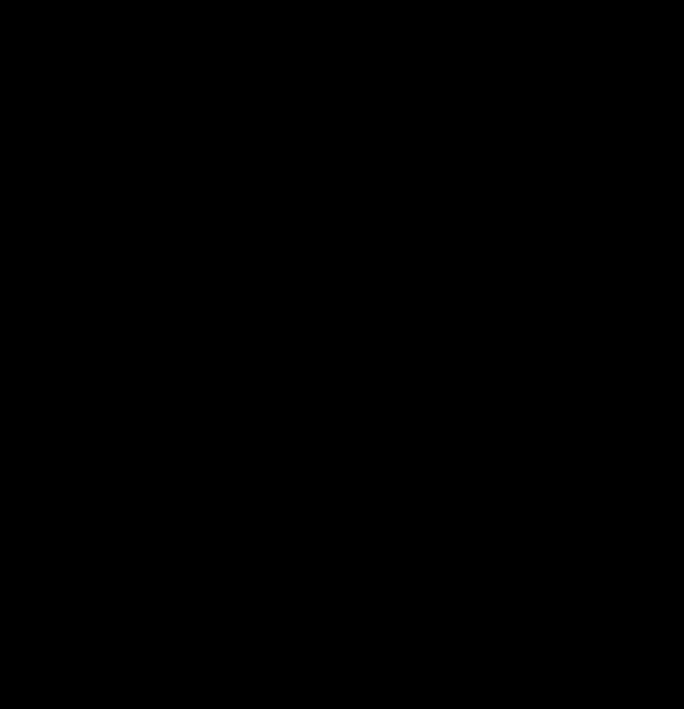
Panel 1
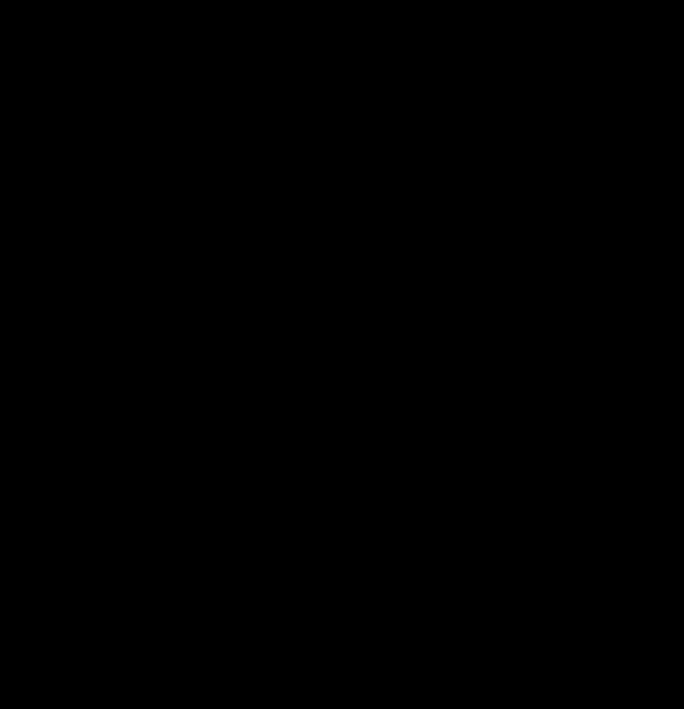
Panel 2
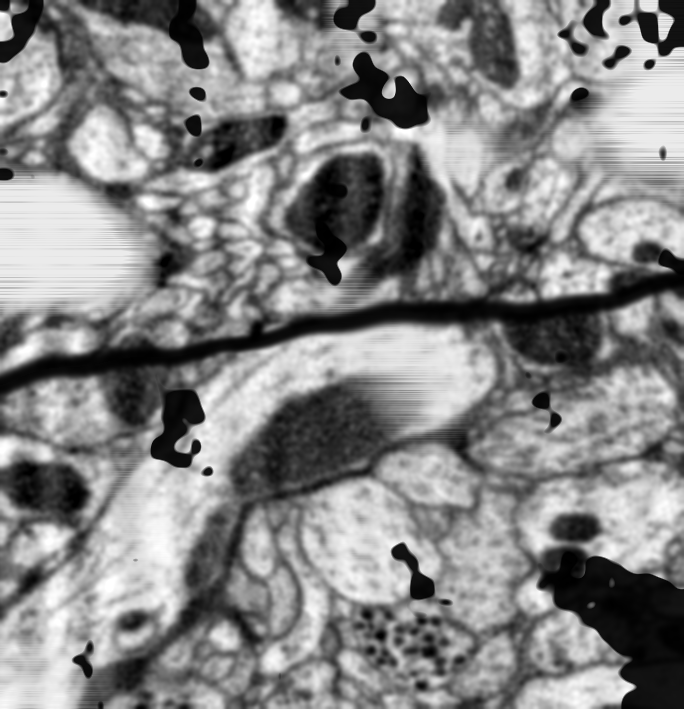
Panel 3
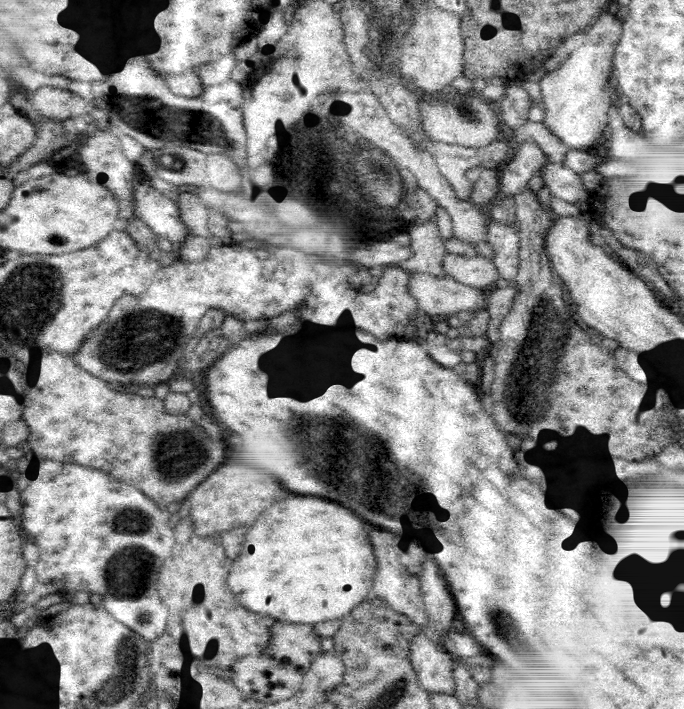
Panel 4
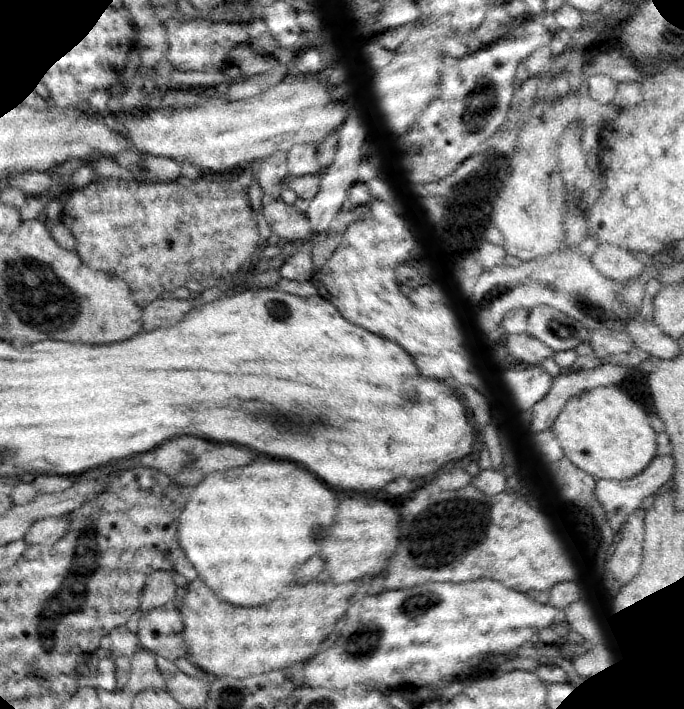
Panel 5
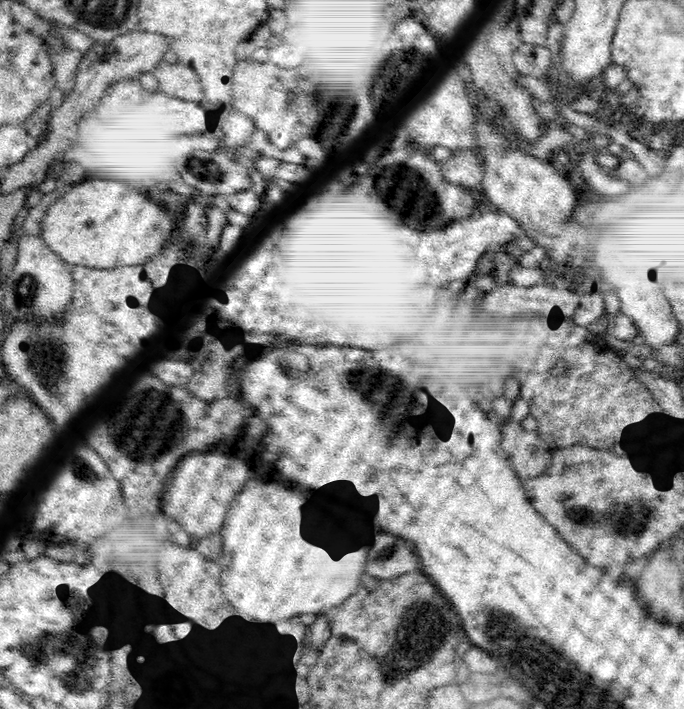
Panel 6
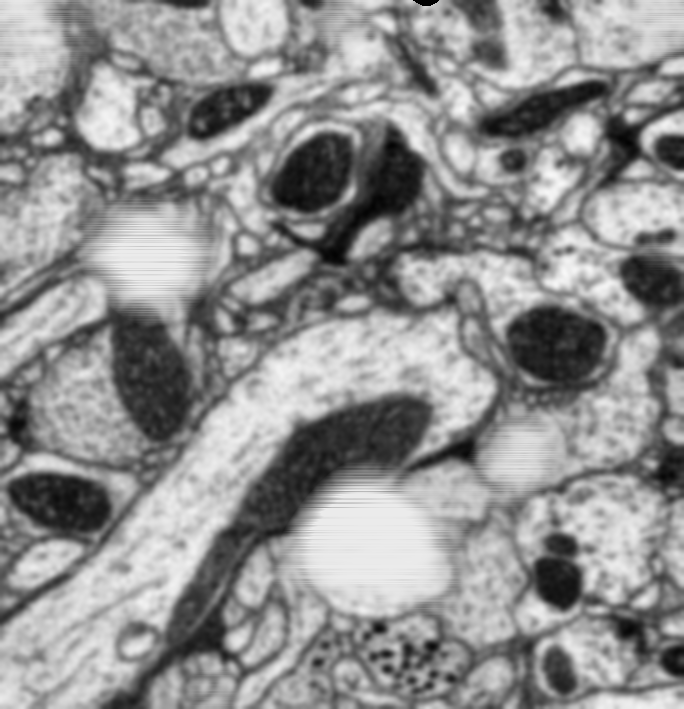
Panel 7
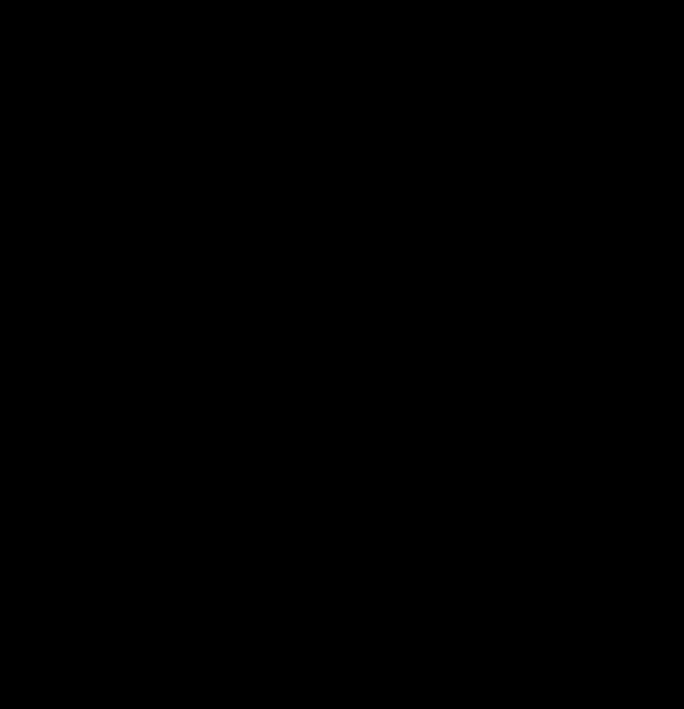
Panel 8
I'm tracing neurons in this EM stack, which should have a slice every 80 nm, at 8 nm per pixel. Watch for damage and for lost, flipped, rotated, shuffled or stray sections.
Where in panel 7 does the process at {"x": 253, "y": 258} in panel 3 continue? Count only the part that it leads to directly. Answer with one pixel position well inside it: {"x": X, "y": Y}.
{"x": 225, "y": 227}

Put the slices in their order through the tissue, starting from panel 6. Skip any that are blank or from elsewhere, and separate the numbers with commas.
6, 5, 4, 7, 3

